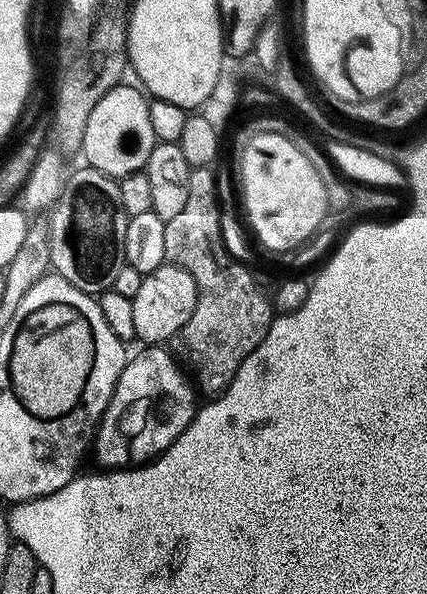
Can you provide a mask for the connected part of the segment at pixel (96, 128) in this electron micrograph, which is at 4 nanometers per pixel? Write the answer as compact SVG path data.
M119 83L112 89L106 90L96 103L86 120L84 127L84 139L82 140L81 156L86 156L86 161L95 169L95 174L106 179L112 177L126 177L129 173L145 170L146 161L152 155L156 144L156 138L152 131L152 119L150 118L150 101L144 96L141 88Z

